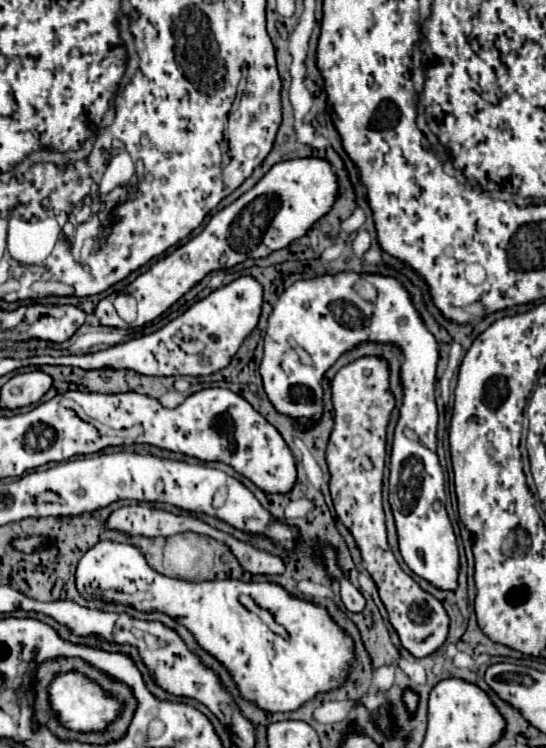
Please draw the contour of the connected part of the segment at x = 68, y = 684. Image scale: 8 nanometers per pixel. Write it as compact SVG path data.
M62 673L50 685L52 709L60 715L60 721L72 731L98 731L116 719L120 713L120 703L104 693L96 683L88 681L80 673Z

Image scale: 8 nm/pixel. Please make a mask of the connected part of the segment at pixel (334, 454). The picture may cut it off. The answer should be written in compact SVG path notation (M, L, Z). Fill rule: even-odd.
M362 357L342 367L332 379L332 403L334 427L326 449L326 463L336 515L352 533L362 555L362 567L372 575L378 595L388 611L388 619L404 649L408 649L414 657L426 657L446 641L448 613L434 595L426 593L410 575L402 571L388 545L382 486L386 425L394 409L394 397L388 391L386 361L378 357Z

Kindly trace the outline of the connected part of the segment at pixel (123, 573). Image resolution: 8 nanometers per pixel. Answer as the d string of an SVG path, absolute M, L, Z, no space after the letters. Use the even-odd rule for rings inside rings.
M100 541L94 549L90 549L78 563L76 569L76 589L84 599L102 599L108 603L118 603L126 607L134 607L140 613L152 613L160 611L176 621L180 621L196 639L196 643L208 651L216 661L220 661L228 673L232 675L232 681L236 683L240 695L254 703L258 709L276 713L276 711L294 711L296 707L310 701L316 693L326 691L326 687L340 687L348 675L348 667L354 659L352 653L352 639L332 621L328 611L320 605L294 599L290 597L280 585L274 583L244 583L244 581L204 581L204 583L188 583L180 579L172 579L166 575L156 573L146 565L146 559L142 553L138 553L134 545L126 543L112 543L112 541ZM238 595L250 595L260 607L268 609L276 623L284 625L288 629L290 639L282 639L274 635L254 613L250 613L240 601Z

